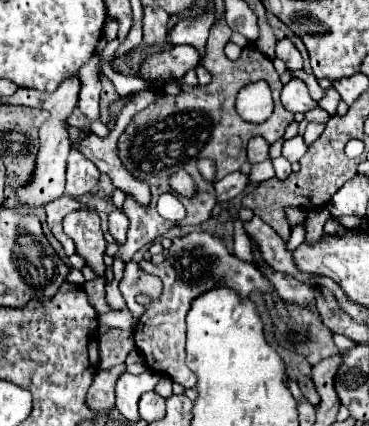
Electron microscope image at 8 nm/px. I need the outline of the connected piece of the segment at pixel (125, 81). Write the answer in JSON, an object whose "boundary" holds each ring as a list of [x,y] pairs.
{"boundary":[[[103,63],[102,73],[114,84],[116,91],[120,96],[126,96],[130,93],[146,90],[151,82],[140,77],[125,76],[114,72],[109,63]]]}

